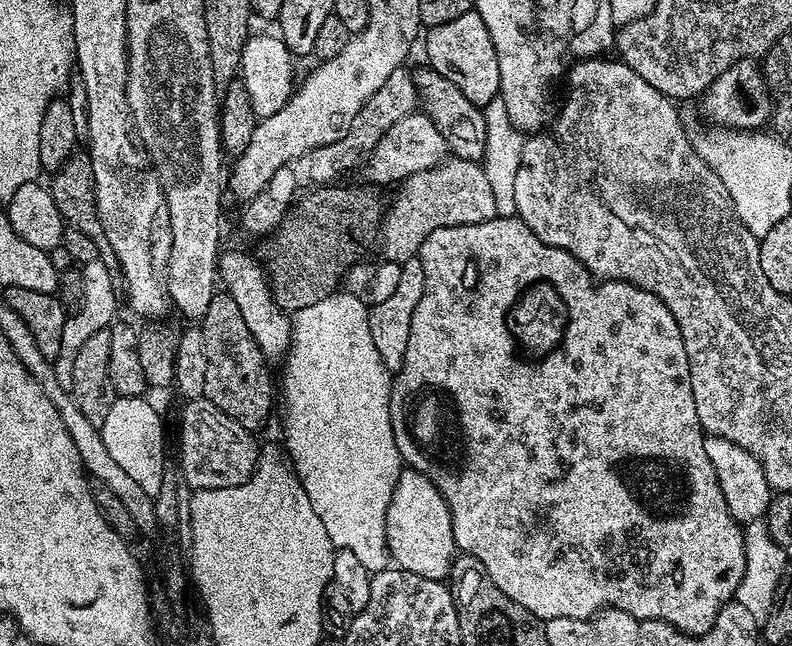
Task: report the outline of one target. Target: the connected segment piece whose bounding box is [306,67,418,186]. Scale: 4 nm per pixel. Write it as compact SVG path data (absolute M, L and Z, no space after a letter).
M407 67L394 70L394 74L390 74L390 78L386 78L386 82L380 87L378 94L374 94L374 98L370 98L366 115L363 117L363 120L365 119L364 129L361 132L359 130L353 131L345 136L343 140L327 144L321 148L315 148L313 152L308 153L306 157L308 176L313 180L313 185L324 186L329 182L339 181L336 179L343 172L348 172L351 168L356 167L359 169L362 161L365 159L366 153L375 145L377 139L387 132L389 126L401 120L403 116L409 116L412 112L417 111L416 82L413 73L408 71Z

